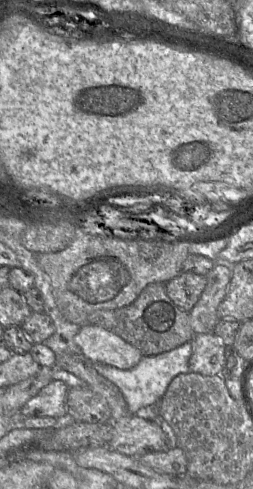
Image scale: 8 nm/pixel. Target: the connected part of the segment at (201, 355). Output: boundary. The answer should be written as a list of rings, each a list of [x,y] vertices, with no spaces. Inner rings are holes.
[[[201,333],[194,335],[190,342],[190,371],[205,376],[221,375],[226,347],[221,340],[214,333]]]

